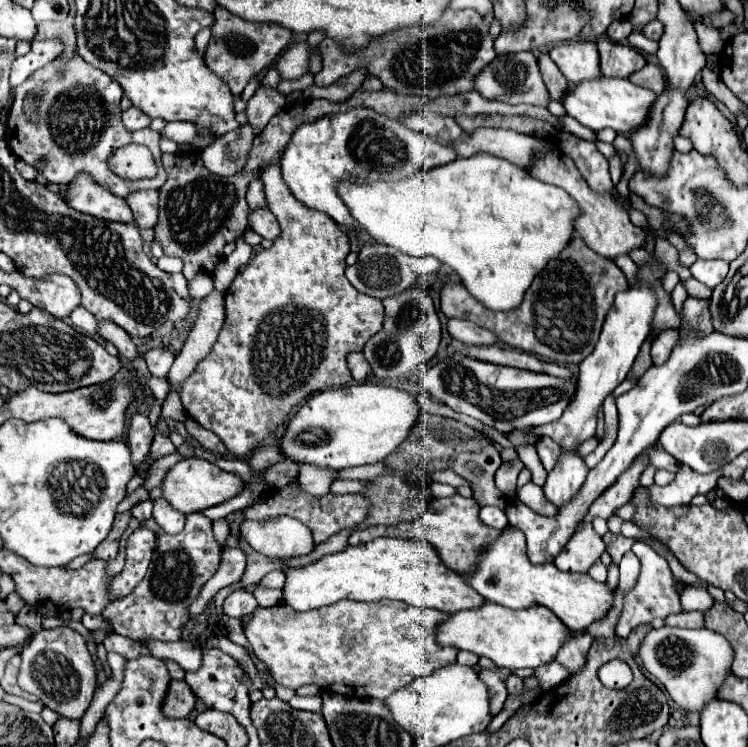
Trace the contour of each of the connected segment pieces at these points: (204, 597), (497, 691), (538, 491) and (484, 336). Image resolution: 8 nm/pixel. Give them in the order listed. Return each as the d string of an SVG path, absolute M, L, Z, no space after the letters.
M228 548L224 552L224 558L222 558L222 564L218 568L218 572L206 582L206 586L202 588L200 596L194 600L194 604L190 606L190 616L196 616L204 610L206 602L224 586L228 584L234 584L234 582L240 582L244 570L246 570L246 558L248 554L240 548Z
M492 668L492 670L480 670L480 678L488 684L490 688L490 700L492 700L492 714L498 714L502 710L504 700L508 698L506 690L506 680L512 672L508 668Z
M530 482L530 484L522 486L522 488L518 490L518 498L520 498L528 508L532 508L536 514L540 514L540 516L554 518L554 516L556 516L556 512L558 512L558 508L556 508L556 506L552 506L552 504L544 498L542 488L540 488L540 486L536 486L534 482Z
M450 318L448 320L448 332L452 338L464 342L464 344L476 344L476 346L490 346L496 344L496 336L486 330L480 328L476 324L472 324L470 320L458 320L458 318Z

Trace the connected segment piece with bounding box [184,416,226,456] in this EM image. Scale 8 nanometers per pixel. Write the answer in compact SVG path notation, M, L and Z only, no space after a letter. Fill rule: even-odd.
M186 416L186 422L184 422L184 424L186 424L190 436L196 438L206 450L218 452L218 454L222 454L222 456L226 454L226 447L216 434L210 432L210 430L206 430L204 426L200 426L192 416Z

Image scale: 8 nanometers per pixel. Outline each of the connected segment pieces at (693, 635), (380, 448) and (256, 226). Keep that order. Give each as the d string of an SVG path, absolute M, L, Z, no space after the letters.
M664 626L660 630L650 630L638 650L642 666L656 676L672 700L686 712L700 712L702 706L716 696L718 686L730 672L732 664L732 646L724 636L712 632L708 628L688 630L688 628L672 628Z
M350 384L324 390L310 396L300 406L286 428L280 448L294 462L310 462L334 470L374 464L396 452L396 448L408 438L420 412L420 404L412 394L392 386Z
M254 208L248 216L248 224L254 232L258 232L262 238L268 238L268 240L274 240L280 234L276 216L268 208Z

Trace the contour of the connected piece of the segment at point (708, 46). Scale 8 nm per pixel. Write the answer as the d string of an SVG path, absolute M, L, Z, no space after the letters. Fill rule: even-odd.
M690 16L690 22L694 24L694 30L698 34L698 44L706 54L722 54L722 40L720 40L720 32L716 28L708 28L702 20L696 20Z

